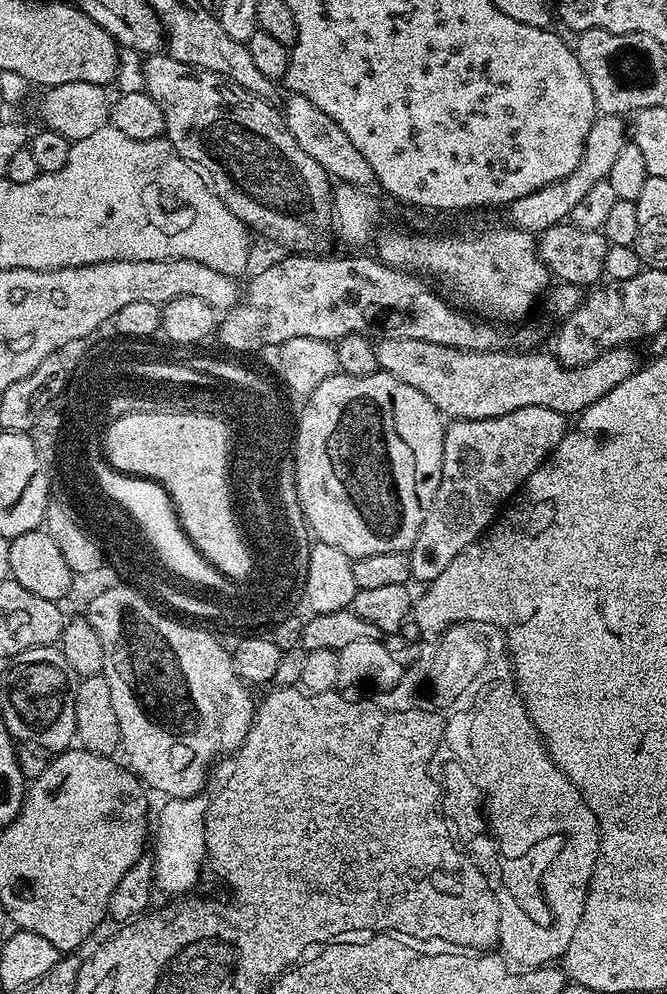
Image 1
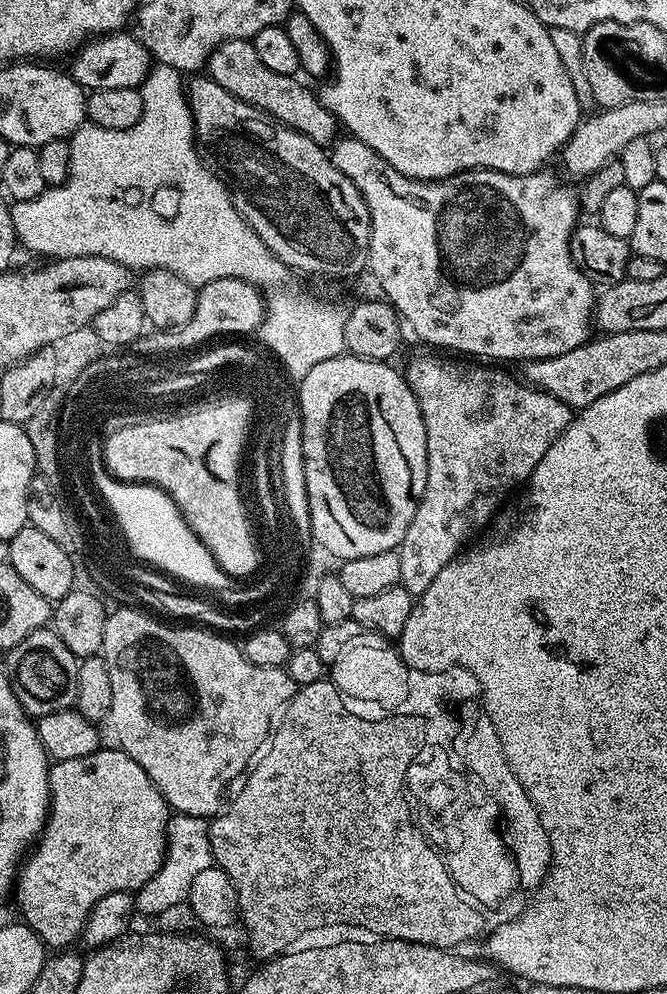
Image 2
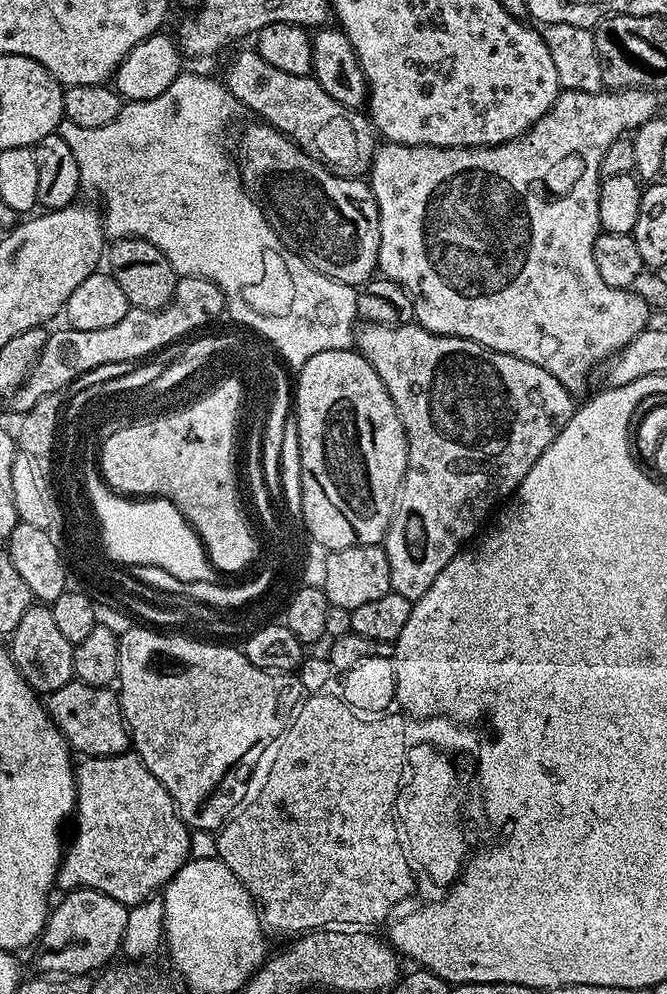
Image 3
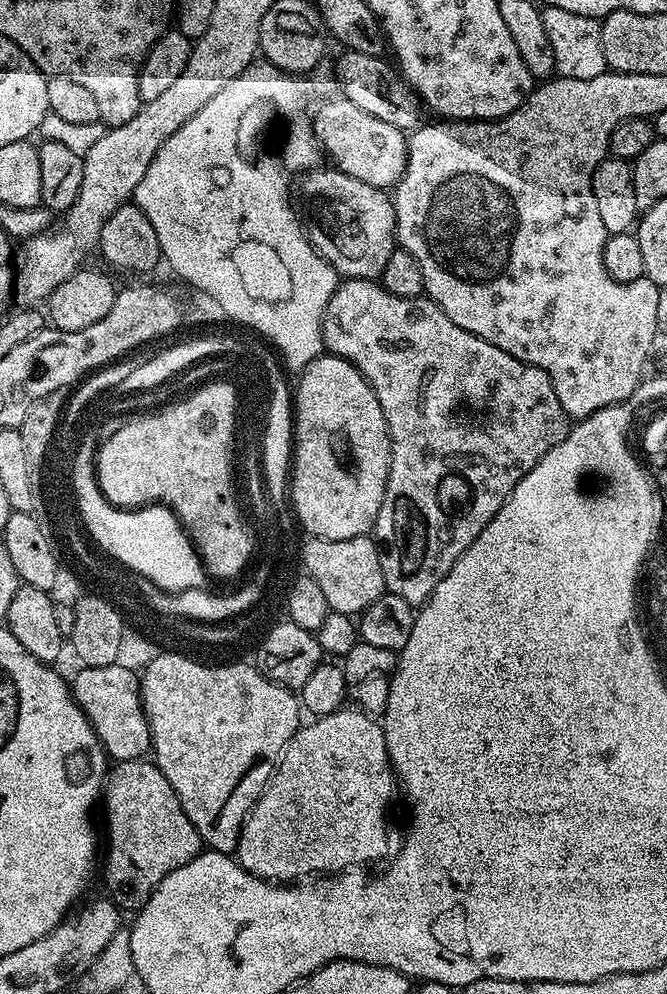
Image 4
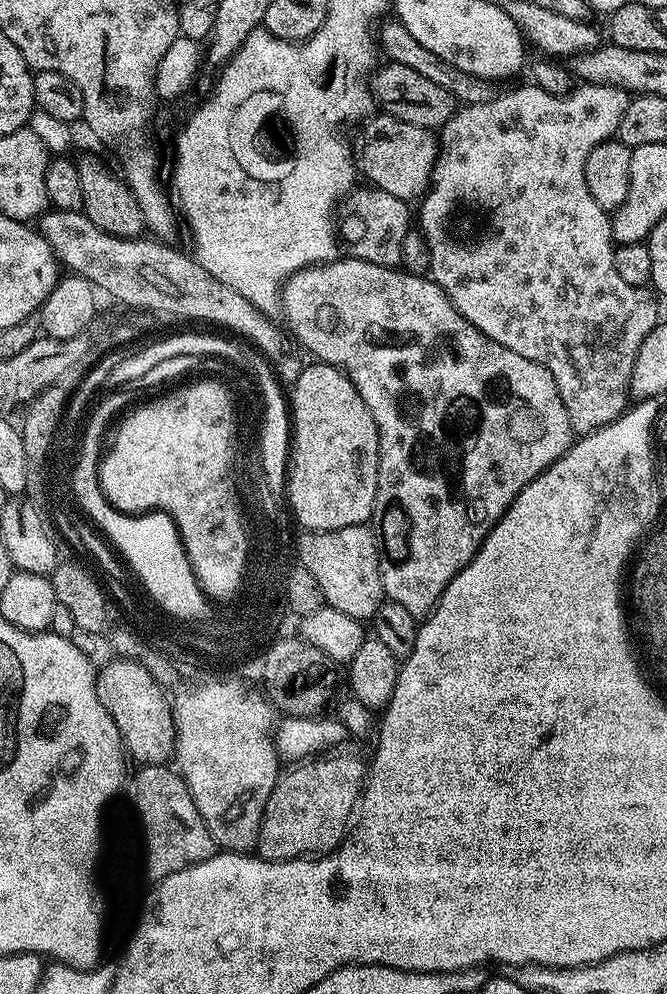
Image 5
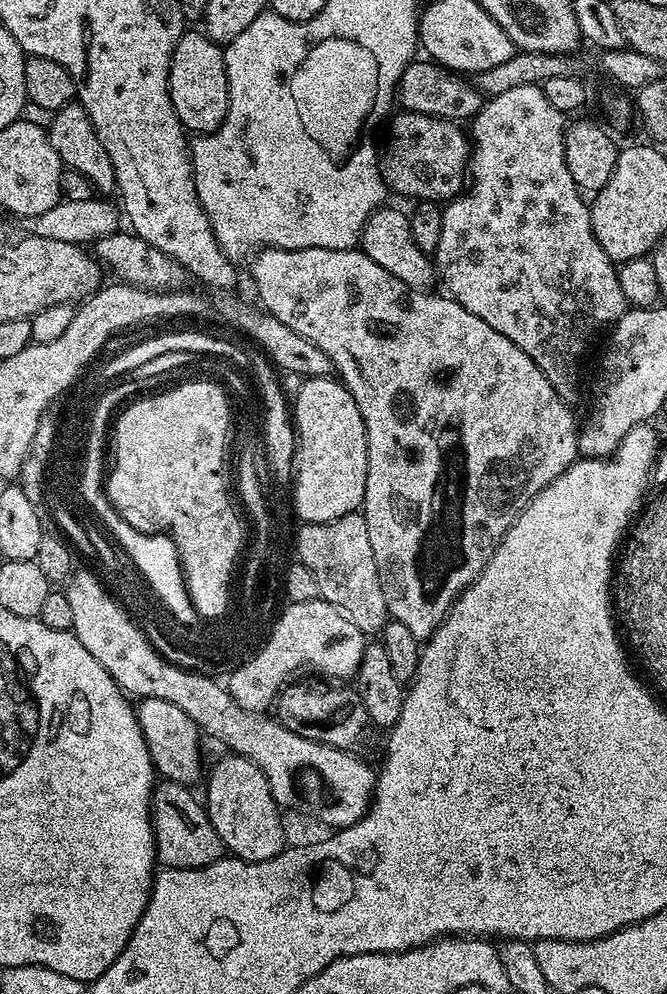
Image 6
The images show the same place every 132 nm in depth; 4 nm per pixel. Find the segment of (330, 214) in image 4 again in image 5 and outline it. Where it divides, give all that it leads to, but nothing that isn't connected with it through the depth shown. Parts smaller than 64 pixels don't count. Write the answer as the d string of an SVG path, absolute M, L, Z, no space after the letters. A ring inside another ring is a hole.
M371 186L357 187L344 197L338 208L338 236L346 247L347 255L354 260L374 262L378 266L396 268L402 258L402 238L410 226L409 201L394 198L386 190Z

